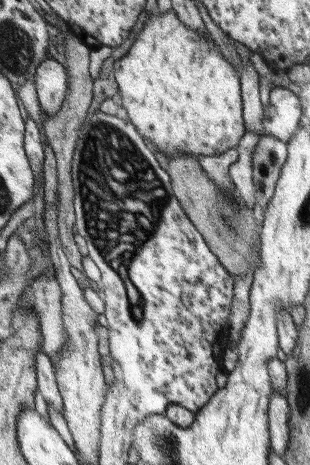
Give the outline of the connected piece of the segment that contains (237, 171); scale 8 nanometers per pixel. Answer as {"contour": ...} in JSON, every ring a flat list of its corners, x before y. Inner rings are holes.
{"contour":[[248,130,248,135,240,139,240,147,236,147,238,157,228,167,228,176,248,209,253,209,254,185,252,185,252,154,259,140,258,134]]}

